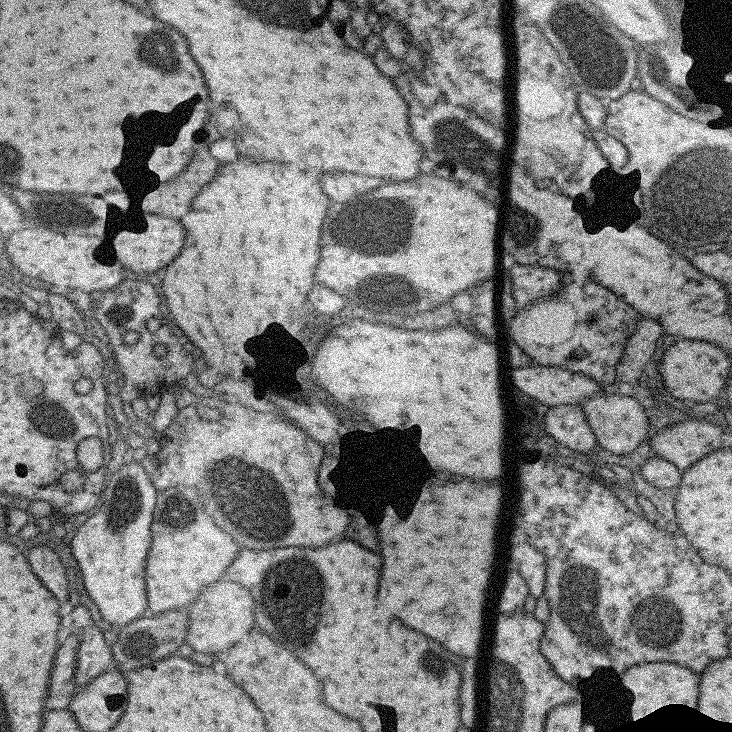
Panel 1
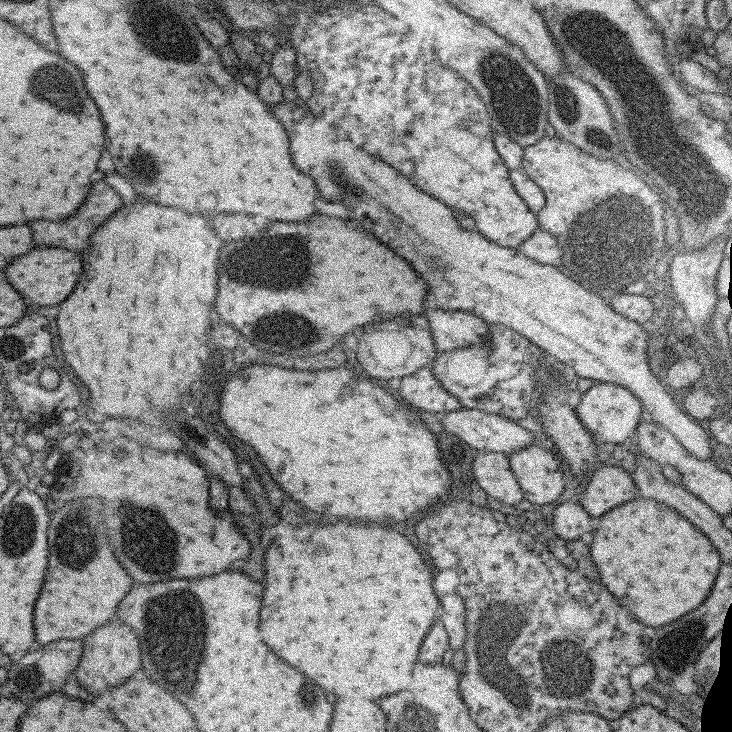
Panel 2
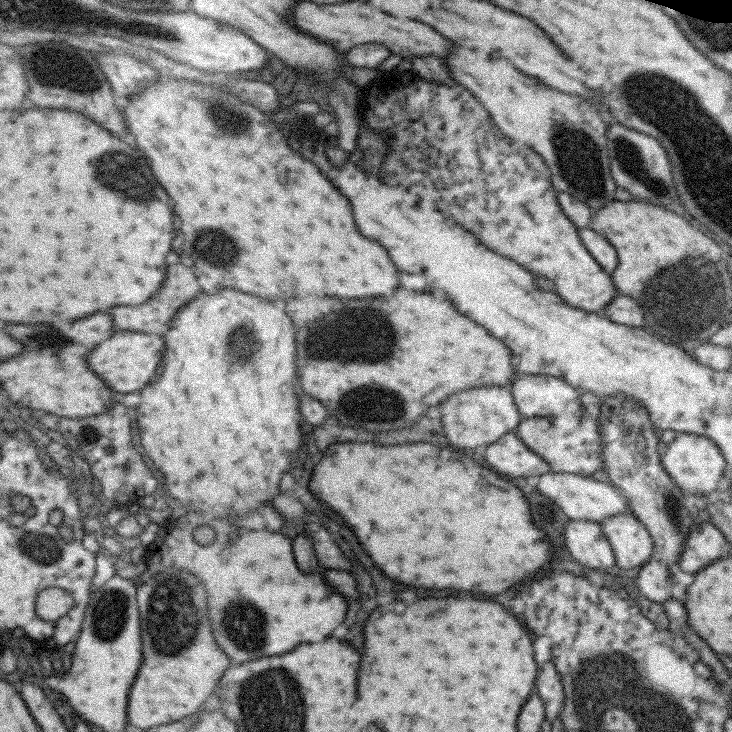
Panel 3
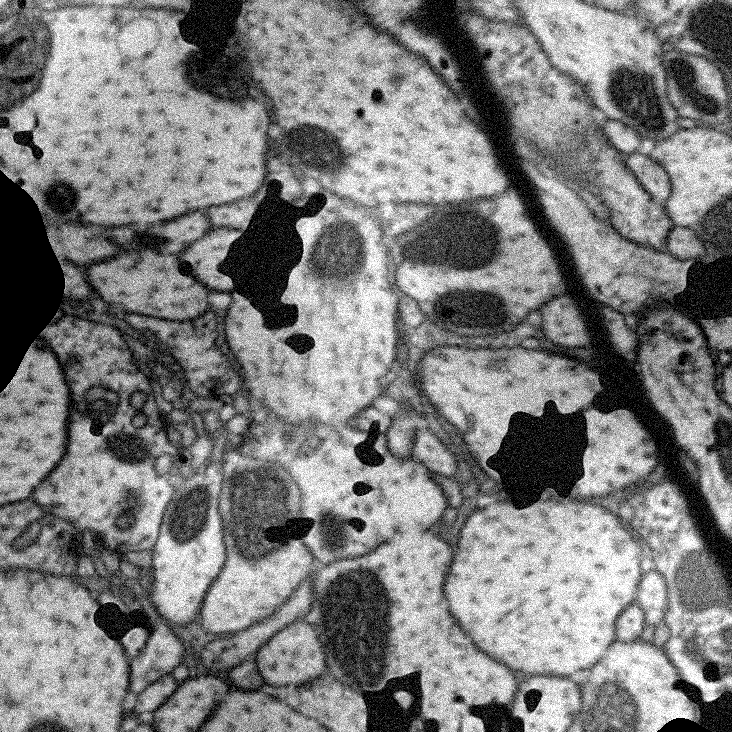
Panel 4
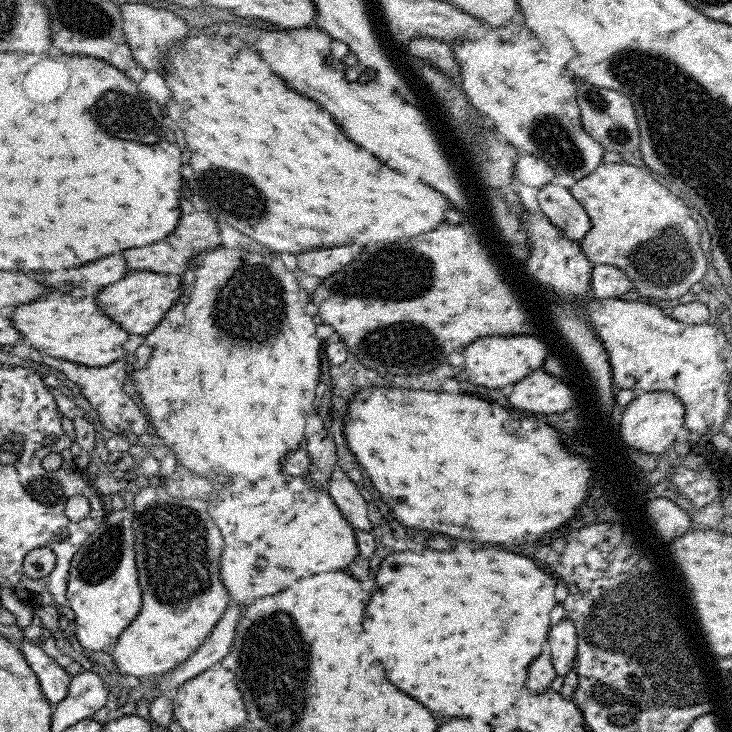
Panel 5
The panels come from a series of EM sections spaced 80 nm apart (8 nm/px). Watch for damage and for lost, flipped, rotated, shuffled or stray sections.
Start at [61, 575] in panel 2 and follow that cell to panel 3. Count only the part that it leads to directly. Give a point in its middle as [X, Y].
[182, 665]

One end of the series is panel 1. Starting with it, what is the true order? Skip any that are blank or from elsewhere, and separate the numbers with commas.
1, 2, 3, 4, 5

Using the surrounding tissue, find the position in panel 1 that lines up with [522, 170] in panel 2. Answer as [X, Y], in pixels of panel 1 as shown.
[608, 127]

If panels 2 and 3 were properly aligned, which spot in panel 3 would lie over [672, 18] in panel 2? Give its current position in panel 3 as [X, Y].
[731, 70]

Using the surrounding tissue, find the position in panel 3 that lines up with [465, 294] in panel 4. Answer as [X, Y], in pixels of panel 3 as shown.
[379, 390]

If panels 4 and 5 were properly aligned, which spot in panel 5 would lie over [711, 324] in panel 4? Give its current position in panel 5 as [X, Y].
[615, 364]

